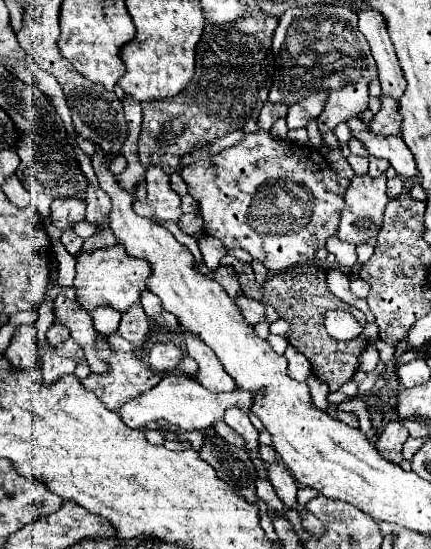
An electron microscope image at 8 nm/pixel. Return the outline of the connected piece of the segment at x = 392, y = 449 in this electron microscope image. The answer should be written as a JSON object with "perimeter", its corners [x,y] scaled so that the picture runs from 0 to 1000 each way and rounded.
{"perimeter":[[[898,767],[879,789],[879,800],[875,800],[875,821],[898,836],[898,840],[912,840],[912,843],[930,843],[935,840],[935,829],[930,829],[930,814],[935,807],[944,803],[949,796],[949,785],[940,781],[940,774],[930,767]]]}

